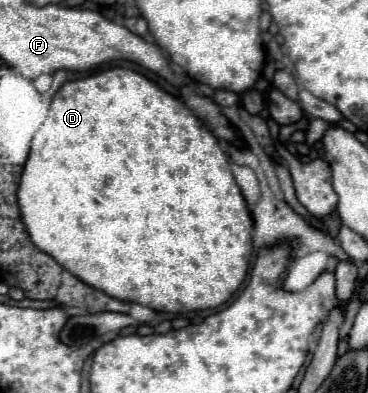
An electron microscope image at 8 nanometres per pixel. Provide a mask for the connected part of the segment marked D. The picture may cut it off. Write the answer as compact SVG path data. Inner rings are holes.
M114 66L114 68L108 68L108 70L98 70L98 71L95 71L95 72L93 72L93 73L91 73L91 74L88 74L88 75L85 75L85 76L84 76L84 77L82 77L82 78L78 78L78 80L68 80L68 82L64 82L64 84L62 84L62 86L58 86L58 89L59 89L59 87L60 87L60 90L58 90L58 92L50 92L50 90L52 90L52 87L50 87L50 89L49 89L49 97L48 97L48 95L47 95L47 96L45 96L45 98L42 98L42 102L44 102L44 106L46 106L46 108L47 108L47 105L50 105L50 110L48 110L48 118L46 118L46 122L44 122L44 124L42 124L42 126L40 126L40 130L38 130L38 132L36 132L36 136L34 136L34 140L32 140L32 148L30 148L30 156L28 156L28 159L27 159L27 161L26 161L26 163L25 163L25 166L24 166L24 170L22 170L22 178L20 178L20 186L18 186L18 208L20 208L20 218L22 218L22 222L24 222L24 226L26 226L26 230L28 230L28 234L30 234L30 240L32 240L32 242L34 242L34 244L36 244L36 246L38 246L38 248L40 248L40 250L42 250L42 252L46 252L46 254L50 254L50 256L52 256L52 258L54 258L54 260L56 260L56 262L58 262L58 264L60 264L60 266L64 266L64 268L66 268L66 270L70 270L70 272L72 272L72 274L74 274L74 276L76 276L76 278L80 278L80 280L82 280L82 282L86 282L86 284L88 284L88 286L94 286L94 288L98 288L98 290L104 290L104 292L106 292L106 294L110 294L110 296L114 296L114 298L118 298L118 300L124 300L124 302L138 302L138 304L144 304L144 306L148 306L148 308L152 308L152 310L160 310L160 312L176 312L176 314L178 314L178 312L192 312L192 310L208 310L208 308L218 308L218 306L222 306L222 305L224 305L224 302L228 302L228 300L230 300L230 298L231 298L231 297L232 297L232 296L233 296L233 294L234 294L234 292L236 292L236 291L237 291L237 290L238 290L238 289L239 289L239 288L240 288L240 284L242 284L242 282L244 282L244 278L246 278L246 272L248 272L248 264L250 264L250 260L248 260L248 258L250 258L250 256L252 256L252 218L250 218L250 212L248 212L248 204L246 204L246 200L244 200L244 196L242 196L242 192L240 192L240 188L238 188L238 184L236 184L236 180L234 180L234 176L232 176L232 170L228 170L228 168L230 168L230 160L228 160L228 156L226 156L226 154L224 154L224 150L222 150L222 148L220 148L220 142L218 142L218 138L216 138L216 136L214 136L214 132L212 132L212 130L210 130L210 128L208 128L208 126L206 126L206 122L202 122L202 120L200 120L200 118L198 118L198 116L194 116L194 112L192 112L192 110L190 110L190 108L188 108L188 106L186 106L186 104L184 104L184 102L182 102L182 100L180 100L180 98L176 98L176 96L172 96L172 94L168 94L168 92L166 92L166 90L162 90L162 88L160 88L160 86L158 86L158 84L154 84L154 82L152 82L152 80L148 80L148 78L146 78L146 76L144 76L144 74L140 74L140 72L136 72L136 71L134 71L134 70L130 70L130 68L122 68L122 66Z

